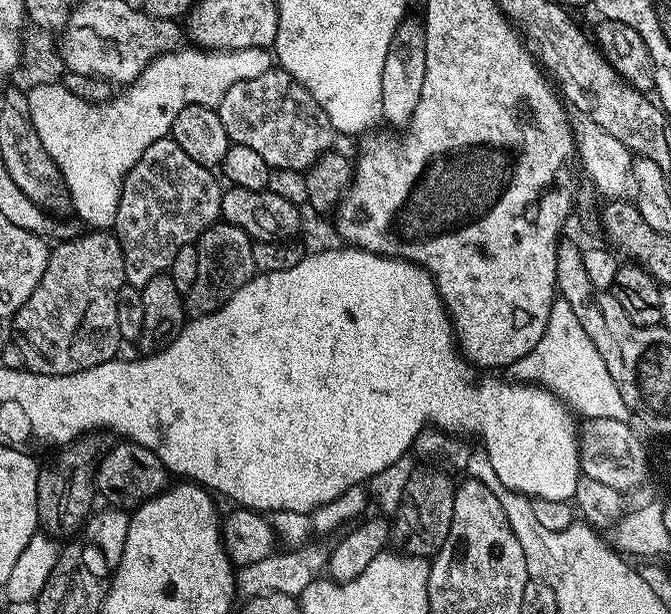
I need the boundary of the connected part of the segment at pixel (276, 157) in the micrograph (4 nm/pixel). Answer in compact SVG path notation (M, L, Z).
M279 66L226 90L226 98L222 98L218 111L229 141L250 146L272 170L307 173L321 156L333 151L335 144L332 143L338 140L338 133L322 106L318 106L307 90Z

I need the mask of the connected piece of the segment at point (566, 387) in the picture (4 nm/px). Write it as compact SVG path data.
M571 299L552 301L550 318L542 338L538 338L538 346L534 346L530 354L514 361L510 372L519 381L537 382L552 389L573 409L578 408L584 416L592 416L593 421L616 419L628 422L633 419L614 378L610 378L610 370L606 370L606 362L602 362L602 354L598 354L598 346L594 346L594 342L590 342L590 334L582 330L582 322L578 322L578 314L574 314Z

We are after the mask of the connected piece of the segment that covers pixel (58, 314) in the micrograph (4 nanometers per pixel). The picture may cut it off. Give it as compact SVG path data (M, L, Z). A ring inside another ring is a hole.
M88 230L85 233L85 236L76 236L73 240L68 240L65 244L60 244L57 248L53 247L49 251L46 270L42 274L42 278L38 282L34 294L30 294L30 298L26 298L26 302L17 310L16 315L11 317L10 324L12 324L13 330L16 331L14 346L20 351L20 358L25 369L37 372L38 374L46 374L47 376L70 376L79 372L90 371L92 368L98 367L107 360L117 359L119 352L116 351L122 347L122 341L118 334L116 290L124 287L126 283L124 279L124 251L120 245L120 238L115 231Z

